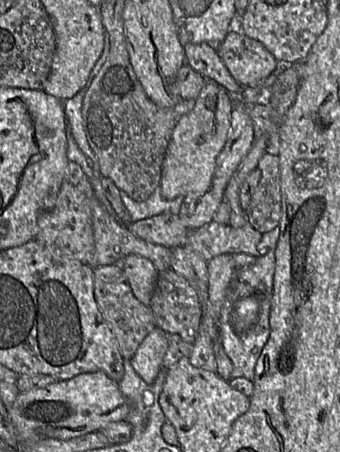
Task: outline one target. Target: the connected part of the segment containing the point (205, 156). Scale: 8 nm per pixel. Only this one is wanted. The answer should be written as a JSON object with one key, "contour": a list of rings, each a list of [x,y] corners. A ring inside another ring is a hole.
{"contour":[[[207,81],[196,98],[192,111],[177,121],[162,165],[160,185],[165,199],[200,196],[210,189],[217,157],[224,148],[230,133],[232,97],[214,81]]]}

